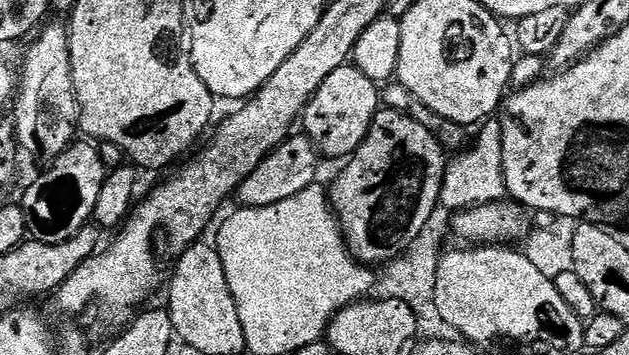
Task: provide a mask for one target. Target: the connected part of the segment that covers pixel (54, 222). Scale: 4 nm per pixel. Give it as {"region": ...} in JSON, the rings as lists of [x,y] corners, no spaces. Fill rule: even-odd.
{"region":[[[72,142],[50,165],[23,191],[23,216],[28,236],[45,245],[61,245],[92,222],[101,185],[109,171],[99,156],[98,146],[90,142]],[[91,146],[91,147],[90,147]]]}

